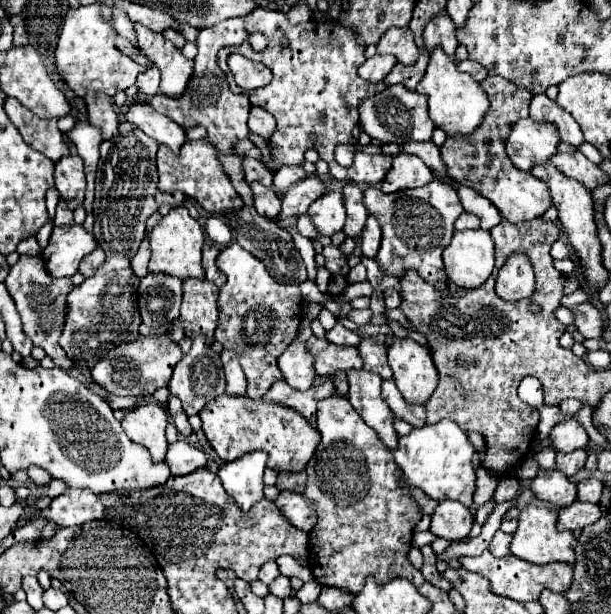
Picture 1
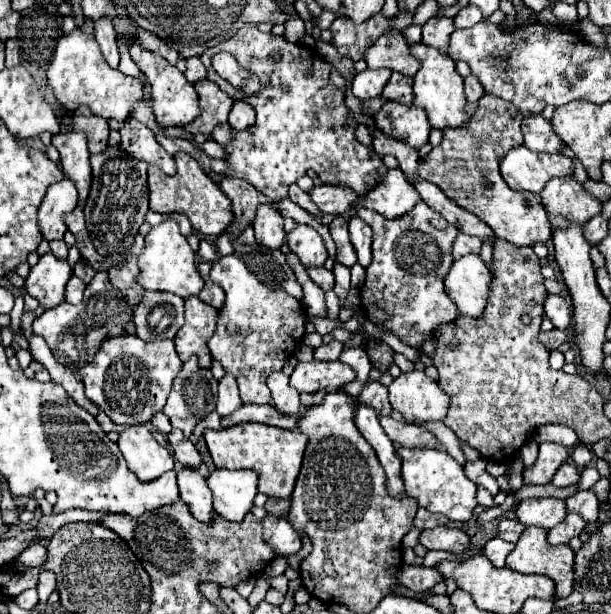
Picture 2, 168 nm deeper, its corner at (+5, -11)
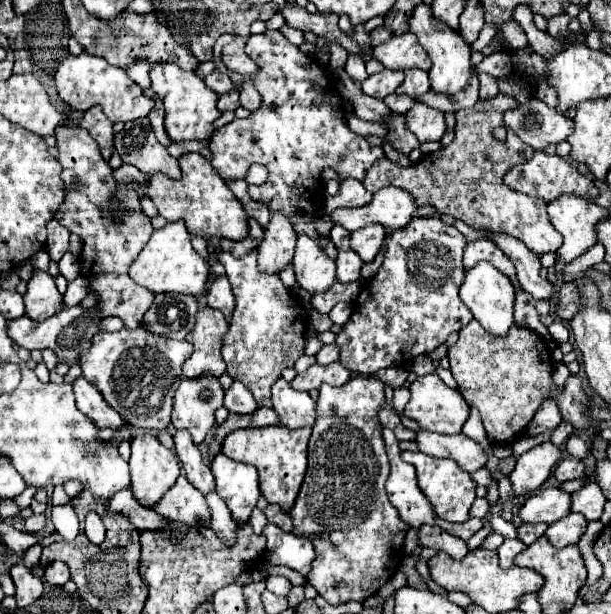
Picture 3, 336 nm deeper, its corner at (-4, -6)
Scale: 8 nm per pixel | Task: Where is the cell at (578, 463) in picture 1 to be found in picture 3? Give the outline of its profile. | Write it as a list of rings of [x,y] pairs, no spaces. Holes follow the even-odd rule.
[[[565,457],[555,467],[555,479],[559,483],[571,481],[571,479],[577,479],[577,477],[583,477],[583,475],[585,475],[585,465],[583,465],[583,461],[579,461],[575,457]]]

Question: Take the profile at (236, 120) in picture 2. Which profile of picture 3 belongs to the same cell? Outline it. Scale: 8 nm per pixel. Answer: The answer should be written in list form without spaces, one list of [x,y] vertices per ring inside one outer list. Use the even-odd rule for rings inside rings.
[[[243,83],[243,85],[237,87],[237,89],[239,89],[239,95],[241,95],[241,107],[243,107],[243,109],[255,111],[255,109],[261,107],[261,95],[259,95],[259,91],[257,91],[253,85]]]

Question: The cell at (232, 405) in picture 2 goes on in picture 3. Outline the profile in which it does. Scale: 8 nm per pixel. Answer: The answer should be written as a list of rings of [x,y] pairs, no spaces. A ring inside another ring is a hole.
[[[233,381],[233,385],[225,391],[225,407],[229,409],[229,413],[253,413],[257,409],[257,403],[251,395],[251,391],[247,391],[247,387],[241,381]]]

